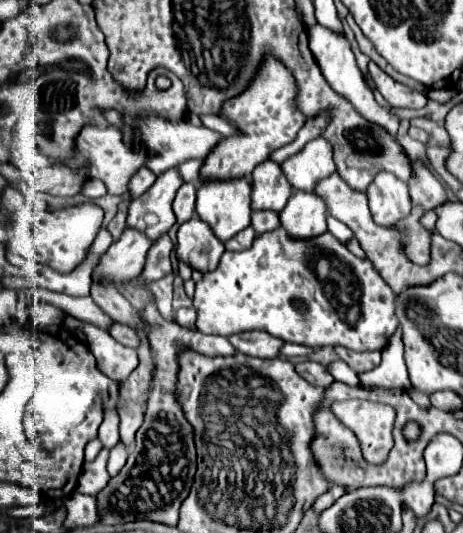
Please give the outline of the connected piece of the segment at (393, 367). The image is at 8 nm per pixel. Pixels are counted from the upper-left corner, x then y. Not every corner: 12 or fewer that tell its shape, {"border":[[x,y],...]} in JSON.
{"border":[[400,332],[380,366],[358,374],[364,388],[412,388]]}

